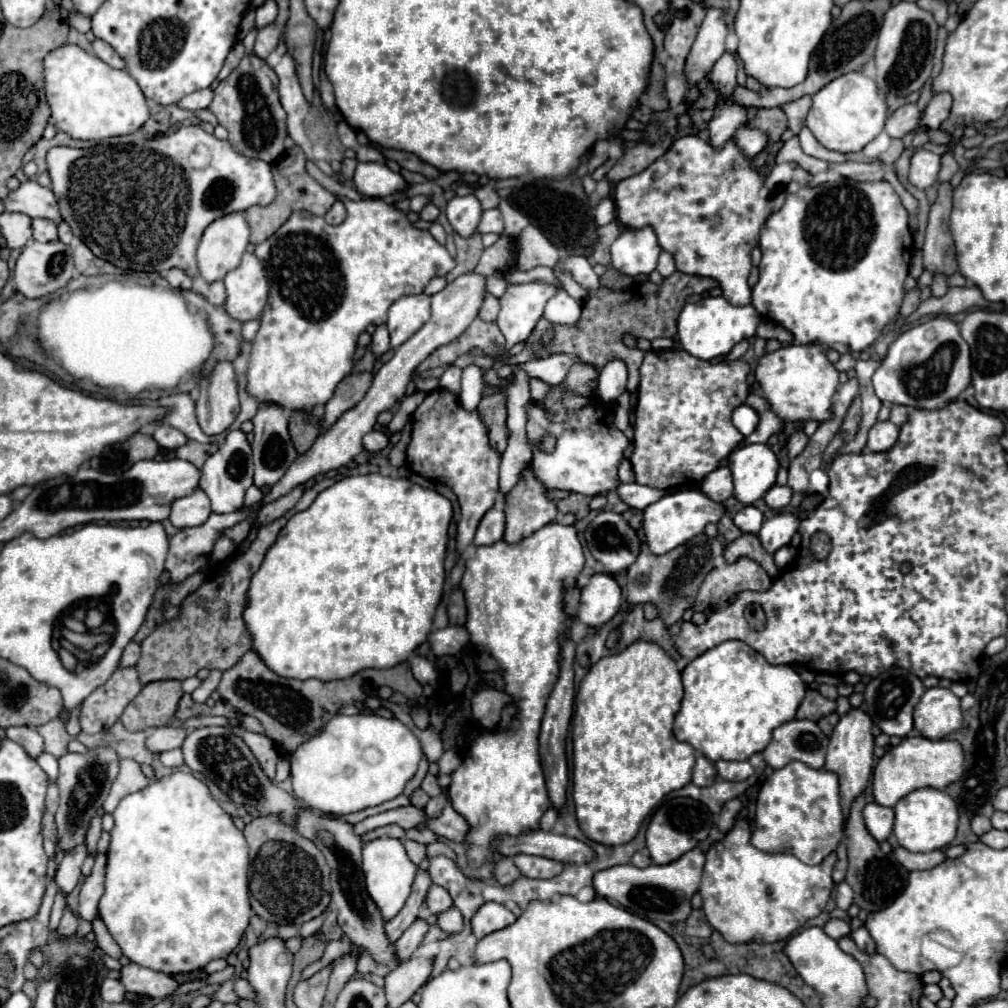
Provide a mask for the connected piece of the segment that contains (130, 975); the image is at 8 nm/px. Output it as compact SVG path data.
M128 963L126 967L122 967L120 973L122 973L120 981L122 981L122 985L126 987L128 993L164 999L164 997L172 995L178 987L178 983L170 975L152 971L148 967L140 967L136 963Z

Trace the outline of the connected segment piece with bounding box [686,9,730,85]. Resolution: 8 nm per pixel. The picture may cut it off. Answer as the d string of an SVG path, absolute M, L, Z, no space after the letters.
M708 9L706 11L706 19L700 25L698 37L692 45L692 51L686 61L688 83L696 85L704 75L708 75L708 71L726 51L724 41L728 35L728 19L730 19L730 11L726 11L726 9Z

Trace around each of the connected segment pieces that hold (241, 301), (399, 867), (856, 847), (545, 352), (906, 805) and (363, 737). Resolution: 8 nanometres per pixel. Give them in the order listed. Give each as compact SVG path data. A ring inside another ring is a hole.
M244 253L240 267L224 277L226 311L238 321L260 317L268 299L268 281L264 267L254 253Z
M374 839L374 841L368 841L364 843L364 849L362 849L362 871L364 871L364 877L366 877L366 889L370 893L370 897L374 899L374 903L378 905L378 909L382 911L384 919L392 919L406 903L408 895L410 895L410 887L414 883L414 877L416 877L416 871L418 867L410 861L410 857L406 855L406 847L400 839Z
M860 795L850 805L850 815L846 819L846 847L848 847L848 875L846 883L854 891L854 903L860 909L866 911L880 911L886 909L894 899L904 891L908 883L908 871L894 859L888 861L888 855L882 853L880 845L874 841L874 837L866 831L864 819L862 819L862 807L866 805L866 797Z
M680 271L666 277L662 285L654 285L650 281L642 283L642 289L636 289L636 293L632 293L632 291L614 293L606 287L600 287L596 293L590 293L586 297L578 325L562 327L562 325L552 325L546 319L542 319L542 321L538 321L536 329L528 337L528 345L532 347L532 353L536 359L550 357L556 353L566 353L574 361L588 363L588 365L594 365L598 369L602 369L606 363L610 363L610 359L622 359L628 367L628 375L632 377L632 385L628 385L628 391L634 393L638 389L638 377L640 377L638 369L642 365L646 351L628 349L622 343L622 337L632 335L636 339L648 339L648 341L658 339L658 337L674 339L676 331L678 331L678 325L676 325L678 315L674 315L676 309L680 309L680 305L686 301L686 297L690 297L694 293L696 295L708 293L714 287L718 287L716 279L684 275ZM548 331L554 333L554 339L550 343L542 343L542 335Z
M916 789L904 799L900 799L894 807L896 811L896 821L894 821L894 835L898 843L908 849L908 851L934 851L934 849L944 849L948 847L958 829L958 807L954 799L942 789Z
M334 715L314 739L292 753L294 795L310 809L354 813L398 797L414 777L422 749L414 733L398 719L378 715Z

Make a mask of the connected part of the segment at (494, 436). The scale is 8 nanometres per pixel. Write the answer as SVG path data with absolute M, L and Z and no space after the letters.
M506 389L484 397L478 405L482 421L490 431L490 443L500 453L506 449Z

